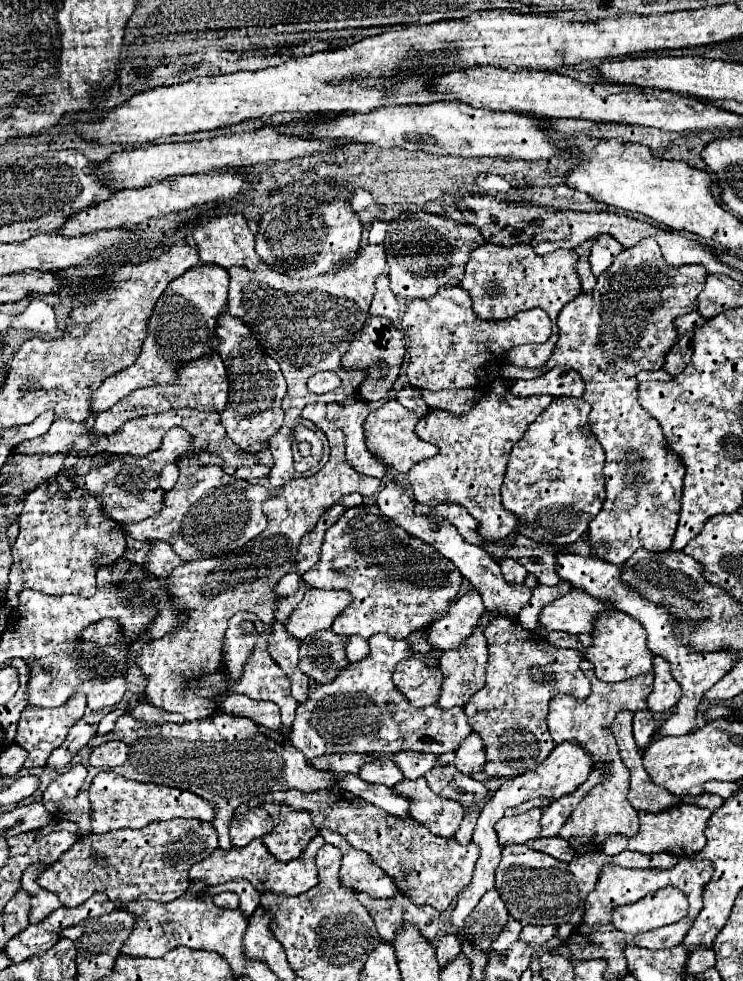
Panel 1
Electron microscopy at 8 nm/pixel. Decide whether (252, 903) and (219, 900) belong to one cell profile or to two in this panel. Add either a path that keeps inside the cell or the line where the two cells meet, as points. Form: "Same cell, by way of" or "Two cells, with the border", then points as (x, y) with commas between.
Two cells, with the border (214, 895), (225, 891), (236, 893), (237, 897), (239, 898), (238, 909)

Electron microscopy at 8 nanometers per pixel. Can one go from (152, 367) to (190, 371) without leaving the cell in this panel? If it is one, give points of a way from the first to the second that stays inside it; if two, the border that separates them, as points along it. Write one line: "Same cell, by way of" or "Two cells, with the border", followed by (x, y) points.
Two cells, with the border (114, 406), (118, 400), (122, 400), (122, 398), (125, 398), (134, 390), (174, 383), (177, 380), (177, 371), (184, 363), (208, 354), (217, 353)

